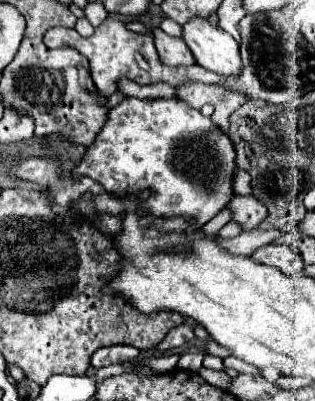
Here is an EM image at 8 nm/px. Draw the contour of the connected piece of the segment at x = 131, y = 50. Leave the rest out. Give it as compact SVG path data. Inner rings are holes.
M107 16L97 28L95 34L89 38L79 36L73 28L51 28L45 32L43 36L45 46L47 48L59 48L59 46L73 46L77 48L83 56L89 58L89 66L91 66L91 76L93 82L99 90L99 94L103 96L111 96L117 92L117 82L121 78L129 78L137 84L157 84L157 82L167 82L169 86L177 88L185 82L203 82L203 84L219 84L221 76L215 72L209 72L201 66L191 66L191 68L165 68L159 62L155 44L153 44L153 36L151 34L137 34L125 28L125 24L115 18L115 16Z

